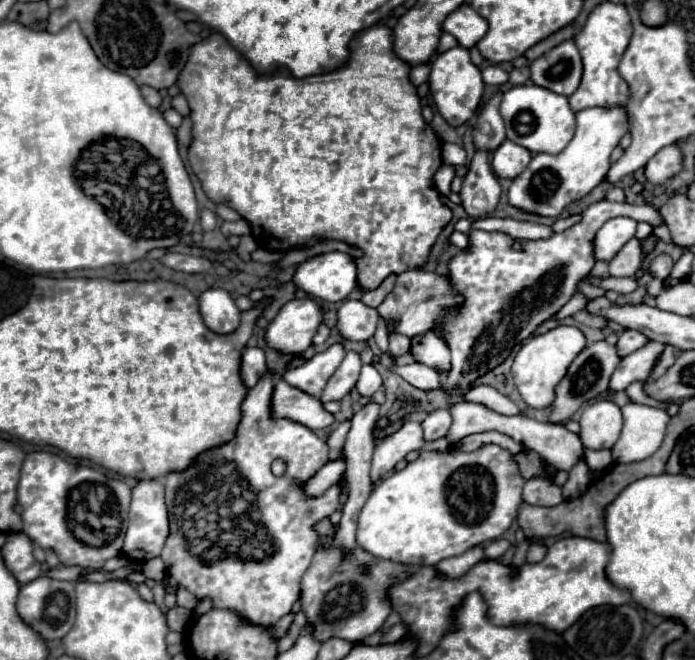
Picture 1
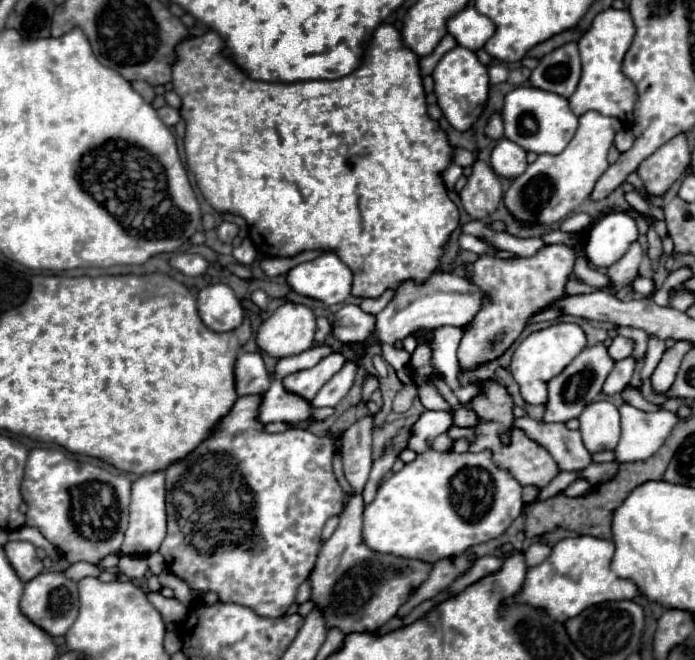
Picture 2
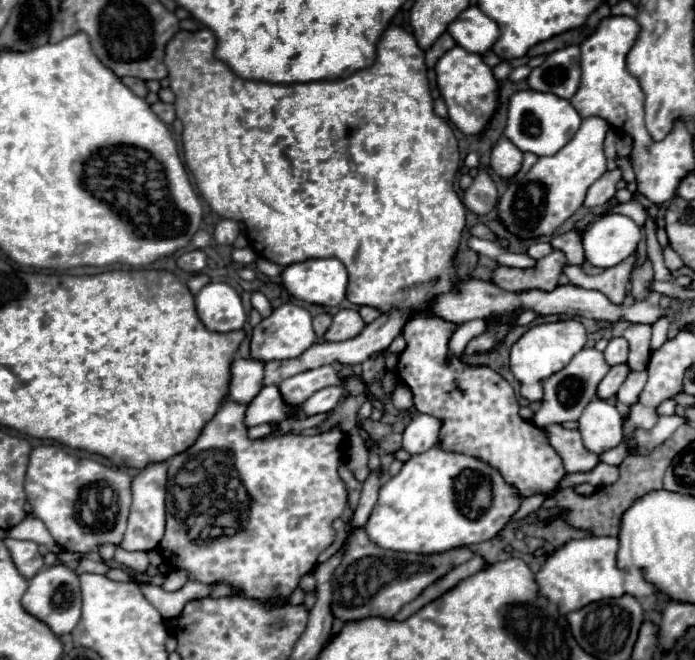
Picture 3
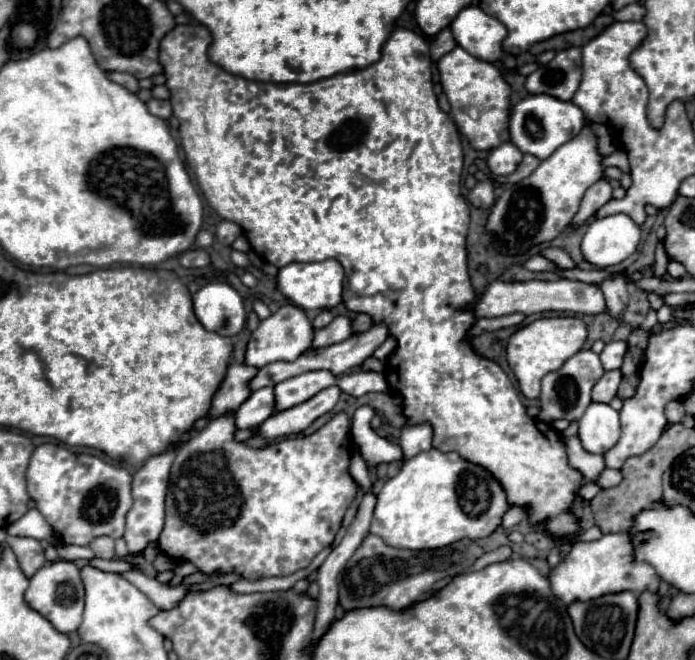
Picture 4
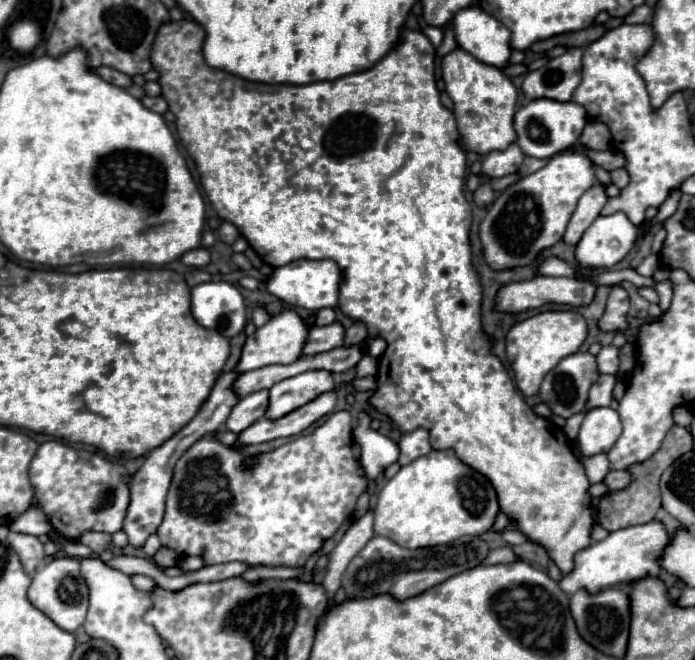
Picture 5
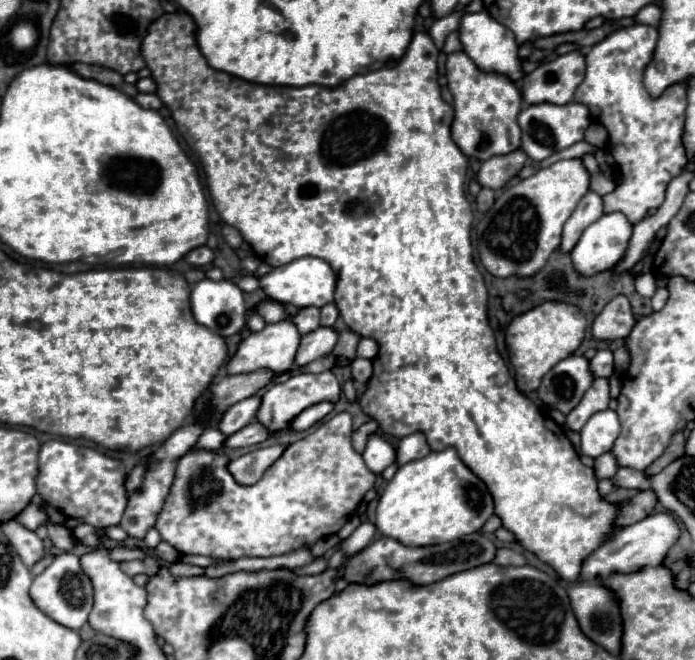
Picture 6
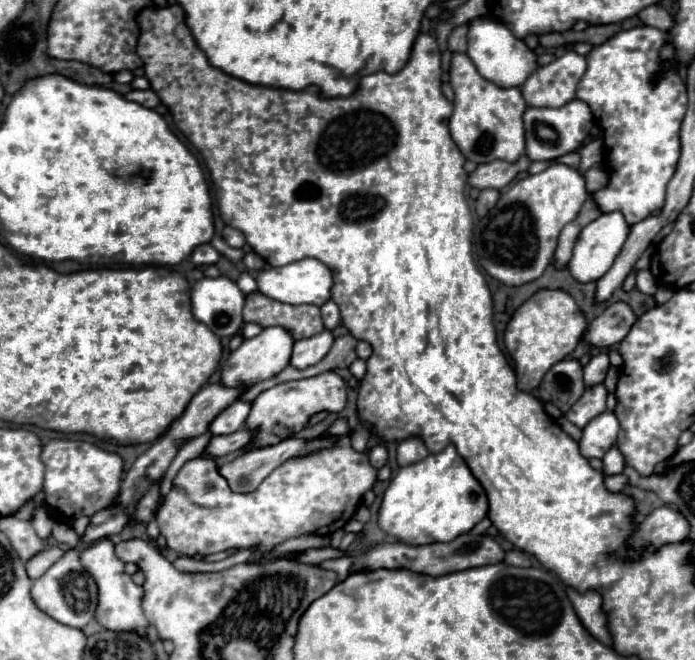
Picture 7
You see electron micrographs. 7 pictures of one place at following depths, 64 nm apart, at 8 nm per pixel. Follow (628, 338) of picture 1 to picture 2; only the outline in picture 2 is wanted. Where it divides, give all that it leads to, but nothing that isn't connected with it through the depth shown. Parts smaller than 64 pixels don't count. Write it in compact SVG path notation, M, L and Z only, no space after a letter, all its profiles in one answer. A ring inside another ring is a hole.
M616 336L616 338L612 340L612 344L608 346L608 354L610 354L610 358L616 360L616 362L628 358L628 356L632 354L632 340L628 340L628 338L624 338L624 336Z

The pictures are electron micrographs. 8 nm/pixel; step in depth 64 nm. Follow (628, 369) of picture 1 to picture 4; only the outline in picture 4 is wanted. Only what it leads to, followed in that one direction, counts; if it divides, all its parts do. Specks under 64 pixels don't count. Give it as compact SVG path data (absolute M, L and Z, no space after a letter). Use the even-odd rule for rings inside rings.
M612 370L612 372L606 372L592 388L592 402L602 402L602 404L608 404L616 392L618 392L618 386L620 386L620 380L622 380L622 374L620 370Z

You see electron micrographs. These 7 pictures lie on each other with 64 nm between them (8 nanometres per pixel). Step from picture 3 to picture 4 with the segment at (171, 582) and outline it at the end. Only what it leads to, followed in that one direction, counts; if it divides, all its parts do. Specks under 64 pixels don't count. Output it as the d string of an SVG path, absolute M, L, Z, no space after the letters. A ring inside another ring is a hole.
M182 562L174 569L174 577L172 578L172 580L170 580L167 583L167 586L169 587L178 586L186 576L196 571L197 571L197 568L194 564L190 562Z

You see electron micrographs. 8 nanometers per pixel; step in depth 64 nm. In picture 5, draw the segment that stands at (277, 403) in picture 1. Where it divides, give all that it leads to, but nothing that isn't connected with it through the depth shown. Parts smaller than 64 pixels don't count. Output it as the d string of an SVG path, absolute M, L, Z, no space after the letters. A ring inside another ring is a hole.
M260 390L238 400L238 404L232 408L226 420L226 430L236 432L236 434L242 432L246 426L254 424L256 420L264 416L266 406L268 406L268 390Z

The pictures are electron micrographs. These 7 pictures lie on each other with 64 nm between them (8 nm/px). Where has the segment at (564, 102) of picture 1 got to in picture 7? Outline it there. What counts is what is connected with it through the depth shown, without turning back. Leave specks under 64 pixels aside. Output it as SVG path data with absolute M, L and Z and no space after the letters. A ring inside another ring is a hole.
M572 100L560 108L528 108L524 114L526 156L530 160L554 160L568 152L576 152L594 128L594 116L586 102Z

